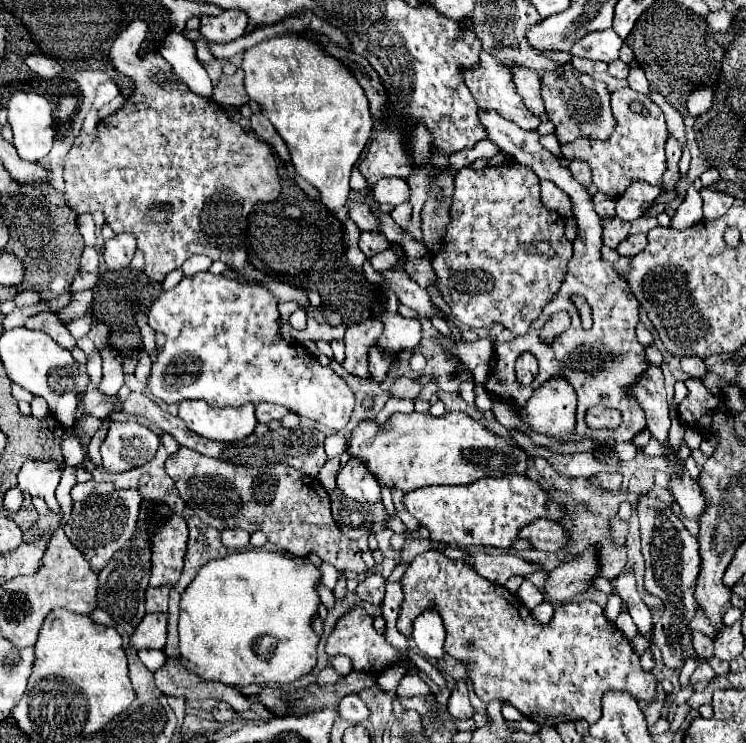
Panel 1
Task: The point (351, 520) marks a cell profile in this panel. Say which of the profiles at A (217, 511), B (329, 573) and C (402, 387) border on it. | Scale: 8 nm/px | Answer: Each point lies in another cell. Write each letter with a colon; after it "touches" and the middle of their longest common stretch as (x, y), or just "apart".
A: touches (338, 526)
B: apart
C: apart

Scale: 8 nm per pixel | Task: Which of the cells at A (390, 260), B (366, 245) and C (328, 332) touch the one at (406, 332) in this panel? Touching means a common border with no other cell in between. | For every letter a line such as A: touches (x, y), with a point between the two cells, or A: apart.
A: apart
B: apart
C: apart

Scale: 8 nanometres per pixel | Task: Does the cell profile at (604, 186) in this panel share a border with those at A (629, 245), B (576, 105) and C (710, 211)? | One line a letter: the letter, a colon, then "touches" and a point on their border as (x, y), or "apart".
A: apart
B: touches (596, 138)
C: apart

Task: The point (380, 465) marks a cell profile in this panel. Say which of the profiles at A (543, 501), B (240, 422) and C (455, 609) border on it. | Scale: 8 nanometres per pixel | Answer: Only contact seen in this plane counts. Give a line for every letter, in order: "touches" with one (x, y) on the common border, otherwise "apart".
A: touches (464, 485)
B: apart
C: apart

